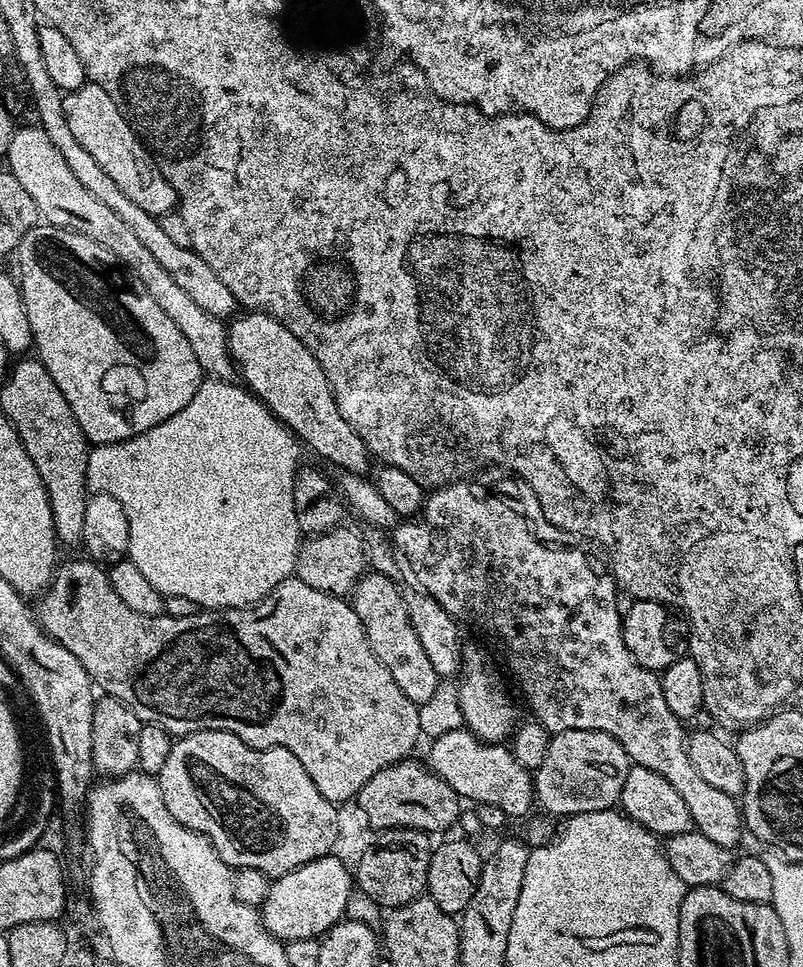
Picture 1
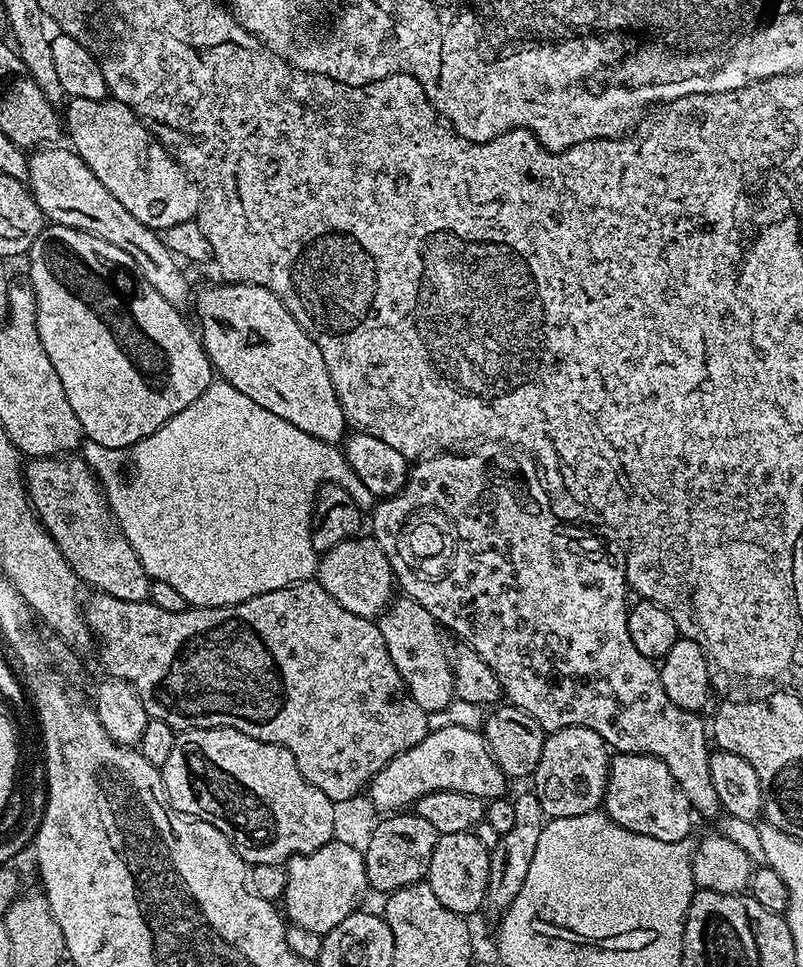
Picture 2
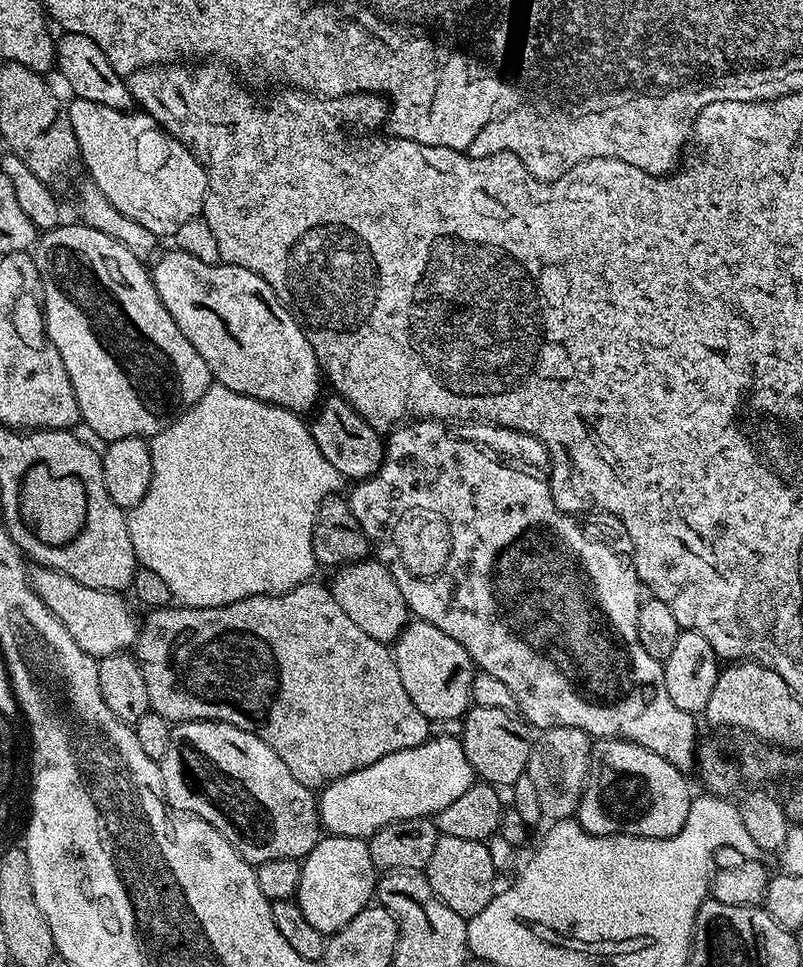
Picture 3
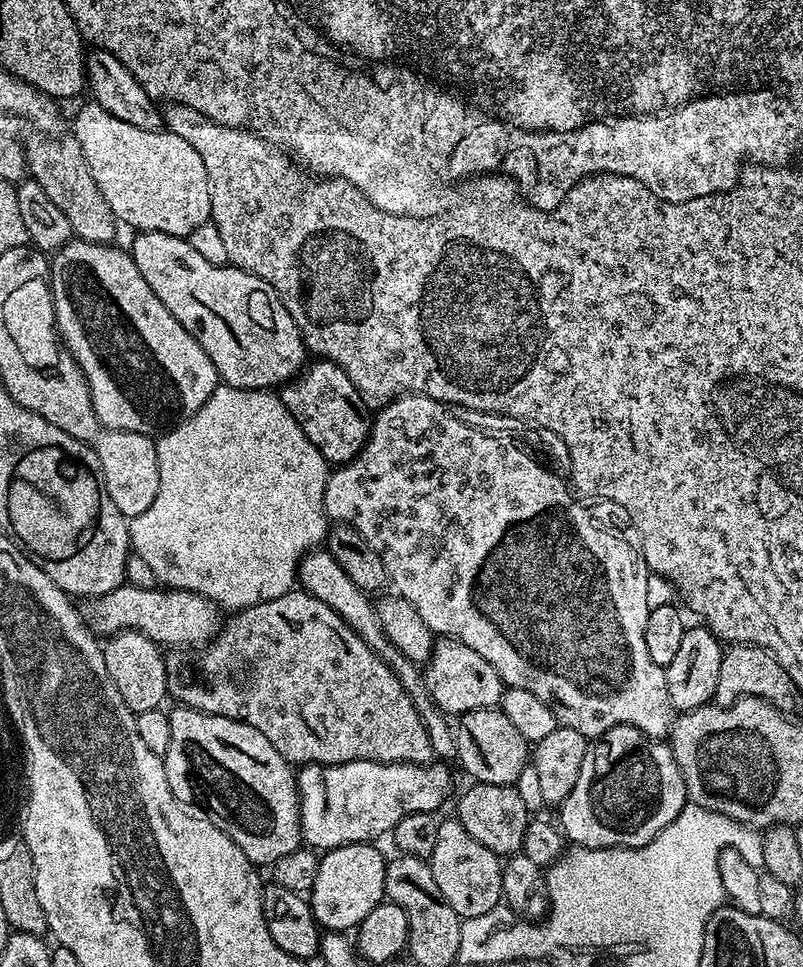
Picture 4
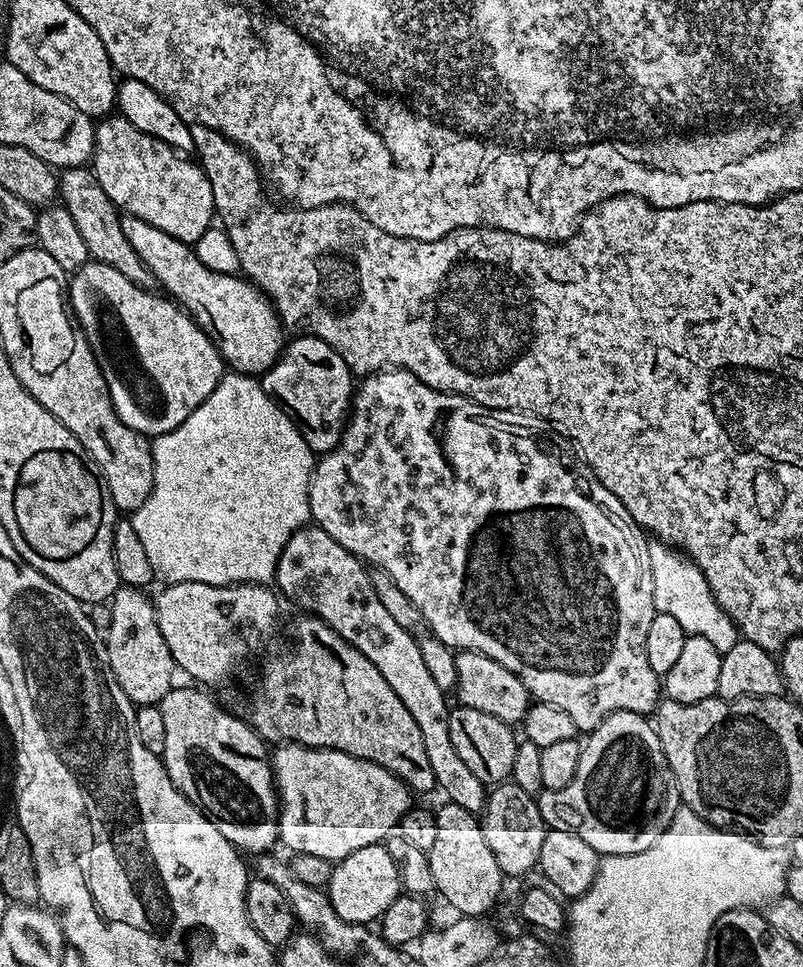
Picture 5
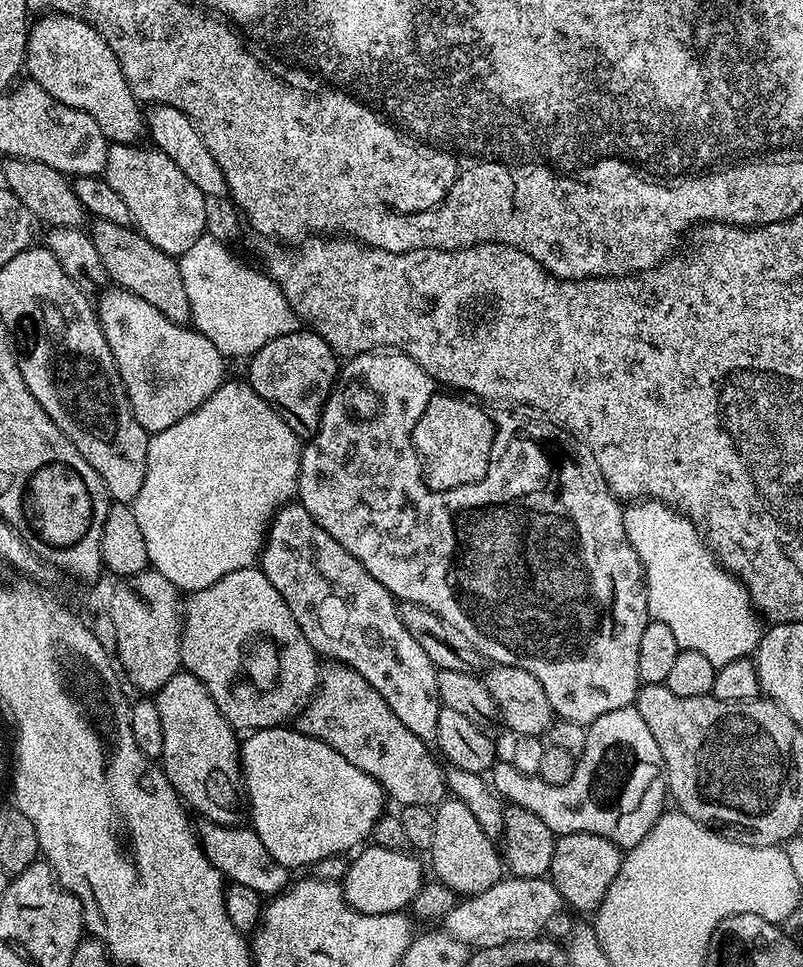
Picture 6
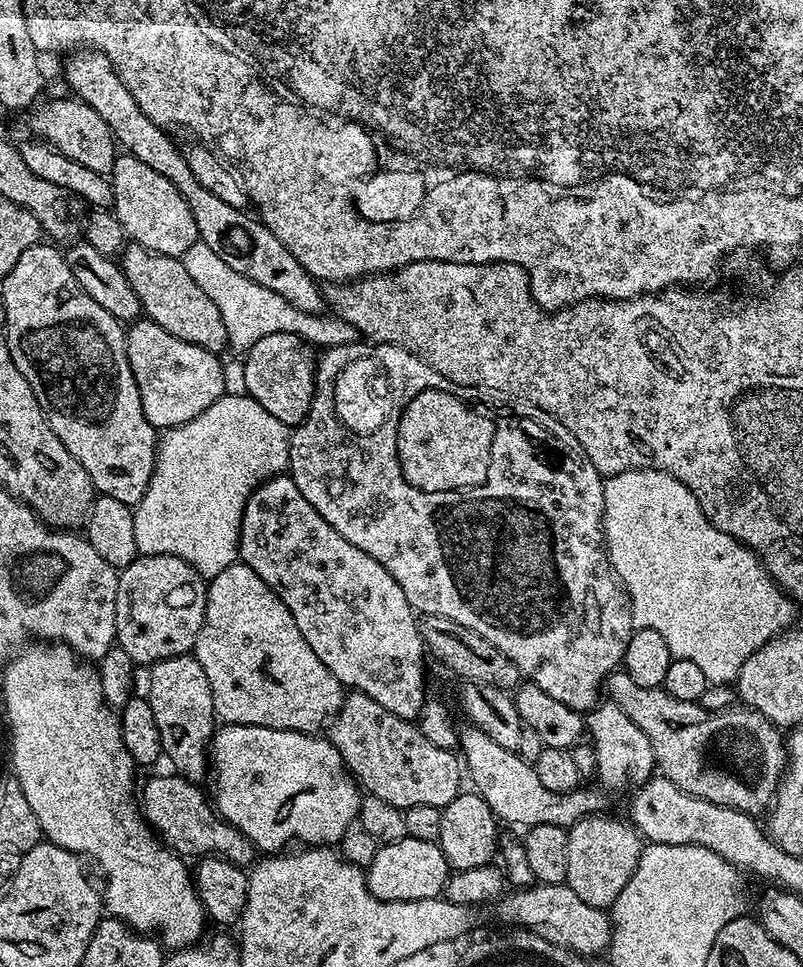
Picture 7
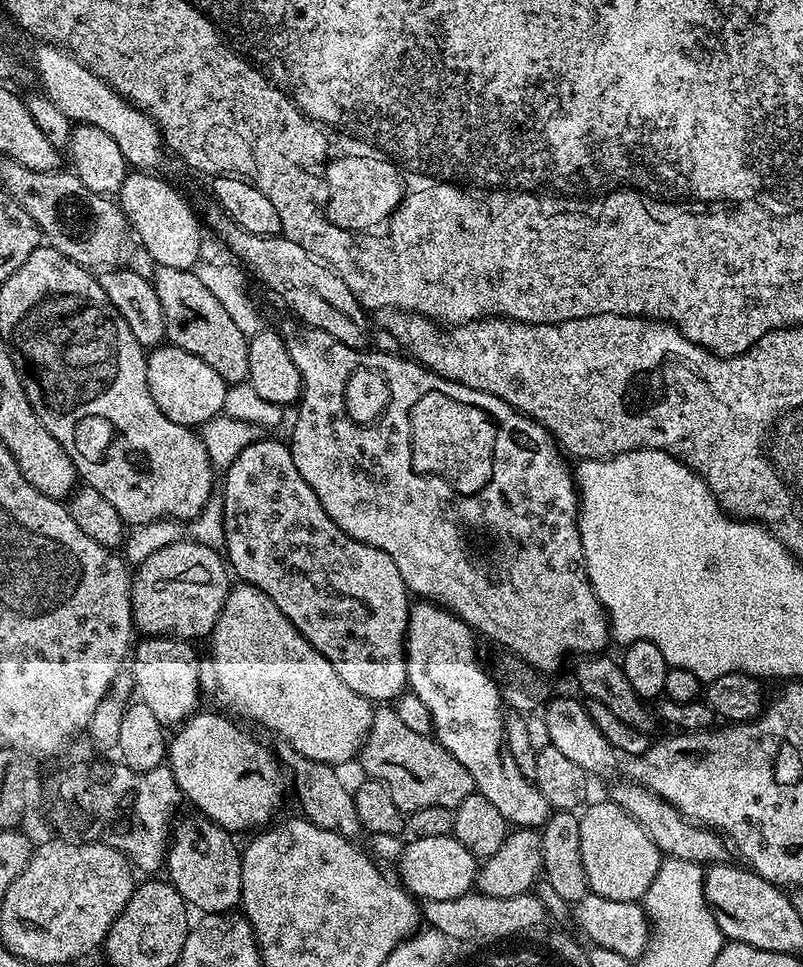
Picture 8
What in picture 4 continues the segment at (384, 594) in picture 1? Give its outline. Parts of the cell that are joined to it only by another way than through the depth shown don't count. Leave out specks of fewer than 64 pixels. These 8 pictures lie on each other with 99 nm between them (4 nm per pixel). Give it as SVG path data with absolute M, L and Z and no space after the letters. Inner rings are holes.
M440 638L432 645L431 661L422 668L425 690L430 694L432 703L445 714L463 714L479 708L495 708L501 703L506 685L500 675L482 658L470 650L461 640Z

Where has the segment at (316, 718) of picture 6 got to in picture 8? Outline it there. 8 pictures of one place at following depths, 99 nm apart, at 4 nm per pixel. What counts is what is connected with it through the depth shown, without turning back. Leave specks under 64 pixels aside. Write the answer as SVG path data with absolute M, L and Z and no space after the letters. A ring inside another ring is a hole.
M380 706L373 711L372 725L358 753L358 764L364 767L363 775L367 779L382 782L382 786L390 790L394 806L398 806L404 814L422 810L422 806L446 806L454 810L467 796L476 792L476 783L474 778L470 778L470 770L466 770L466 766L462 766L462 762L458 762L458 758L454 758L454 754L447 752L432 736L414 734L414 730L408 729L398 719L392 706Z

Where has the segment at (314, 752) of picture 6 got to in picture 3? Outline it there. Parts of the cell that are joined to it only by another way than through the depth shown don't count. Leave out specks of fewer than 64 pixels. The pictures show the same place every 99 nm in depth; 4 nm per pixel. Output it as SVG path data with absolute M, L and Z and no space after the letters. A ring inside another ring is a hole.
M436 734L410 750L398 750L394 754L386 754L386 758L378 758L378 762L370 766L354 770L324 785L318 796L320 823L333 836L371 838L380 828L396 820L409 820L419 816L435 817L437 812L446 810L450 802L458 802L458 798L462 798L462 794L466 794L466 790L472 788L476 779L476 772L470 766L470 758L466 758L462 741L454 736Z

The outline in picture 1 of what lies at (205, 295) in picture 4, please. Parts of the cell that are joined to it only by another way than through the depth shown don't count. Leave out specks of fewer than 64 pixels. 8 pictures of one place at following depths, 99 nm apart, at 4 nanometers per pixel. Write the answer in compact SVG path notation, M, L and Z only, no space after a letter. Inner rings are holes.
M255 310L245 311L237 315L228 324L228 352L233 362L238 366L239 375L244 376L243 383L253 396L259 396L274 415L276 415L285 426L294 433L301 445L313 448L324 460L329 460L336 468L341 468L341 473L353 472L355 475L364 476L368 471L368 460L370 453L368 447L358 438L356 431L342 418L338 410L338 402L332 393L330 382L314 354L301 340L294 338L282 322L278 322L268 312L257 312Z

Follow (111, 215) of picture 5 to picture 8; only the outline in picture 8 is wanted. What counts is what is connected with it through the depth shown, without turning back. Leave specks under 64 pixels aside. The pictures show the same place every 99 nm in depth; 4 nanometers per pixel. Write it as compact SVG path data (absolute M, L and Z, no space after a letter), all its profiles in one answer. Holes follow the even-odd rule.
M174 266L157 267L155 271L154 283L158 302L162 302L167 343L194 354L194 358L202 358L206 366L214 366L227 385L247 381L249 337L238 330L221 302L198 280L195 271Z

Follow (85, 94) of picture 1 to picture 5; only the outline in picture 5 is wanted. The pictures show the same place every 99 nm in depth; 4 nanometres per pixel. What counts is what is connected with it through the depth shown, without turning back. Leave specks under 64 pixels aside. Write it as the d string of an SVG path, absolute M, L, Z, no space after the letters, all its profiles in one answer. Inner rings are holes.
M109 114L96 124L96 141L90 168L96 174L98 186L106 190L106 198L110 198L110 202L121 213L142 218L142 222L150 222L150 226L158 226L158 230L166 230L166 234L192 246L204 231L213 227L216 207L203 168L199 163L188 159L187 155L175 152L169 144L163 144L158 138L142 134L142 130L138 130L138 126L131 124L125 116Z

